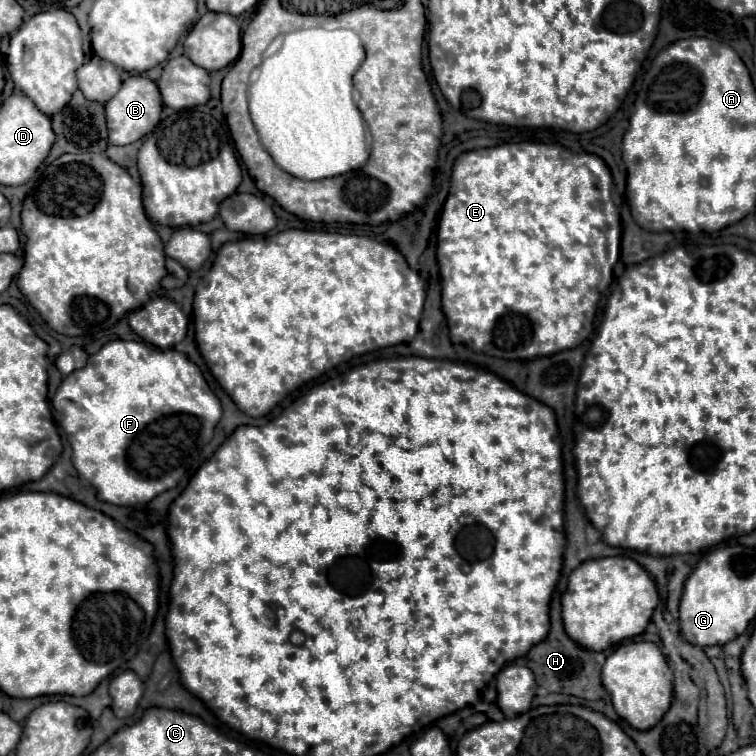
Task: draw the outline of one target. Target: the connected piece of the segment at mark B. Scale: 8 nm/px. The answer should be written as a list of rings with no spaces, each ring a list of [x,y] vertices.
[[[129,76],[121,90],[105,104],[105,118],[109,128],[109,144],[133,144],[141,140],[145,134],[149,134],[161,120],[163,100],[159,94],[159,88],[153,80],[145,76]]]

